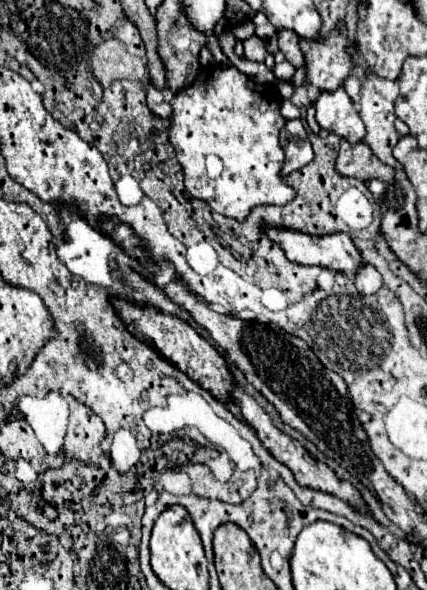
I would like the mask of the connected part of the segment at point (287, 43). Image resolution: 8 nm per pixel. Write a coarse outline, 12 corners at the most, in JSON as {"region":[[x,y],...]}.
{"region":[[277,31],[277,45],[289,63],[303,67],[299,35]]}

